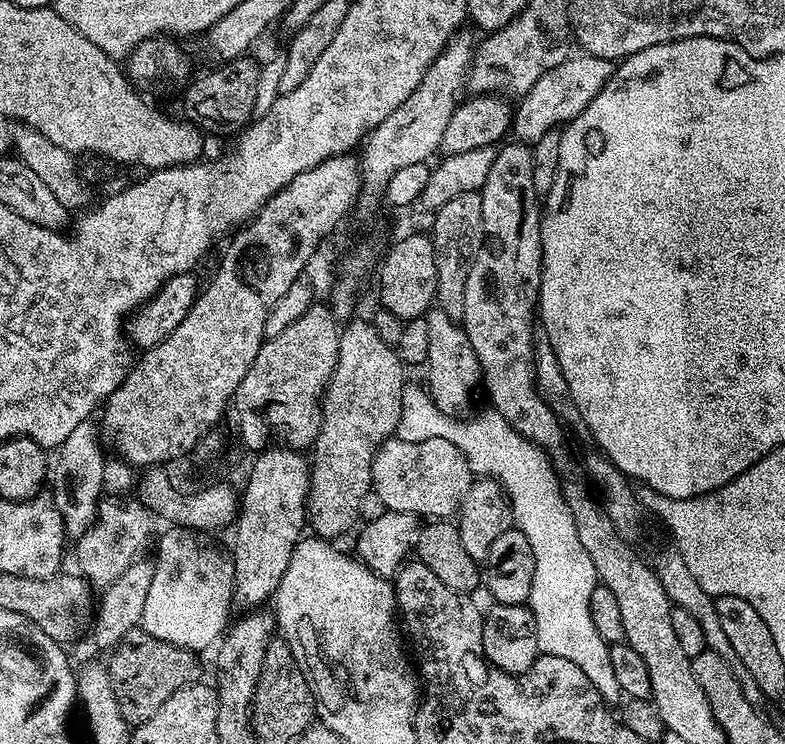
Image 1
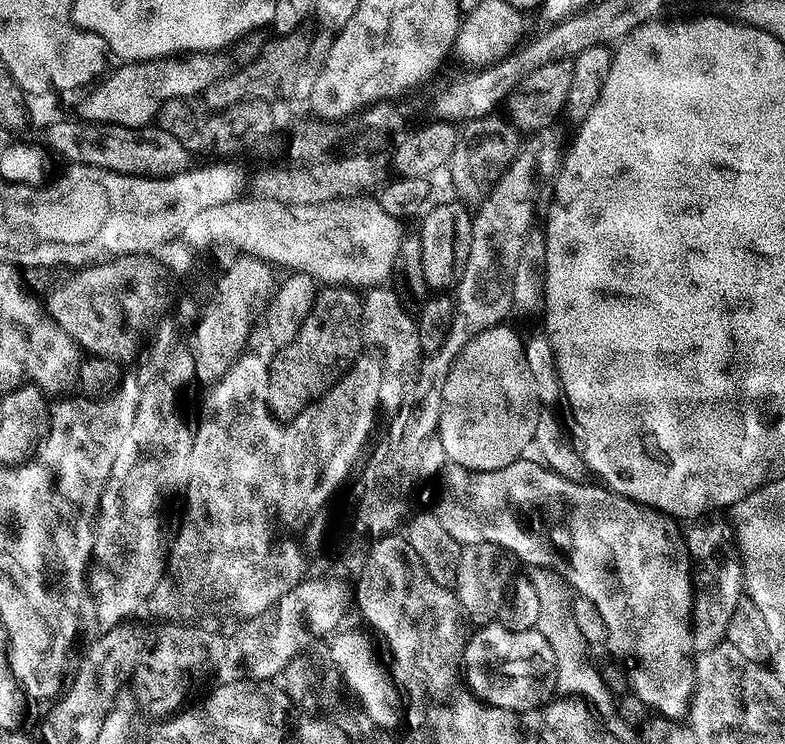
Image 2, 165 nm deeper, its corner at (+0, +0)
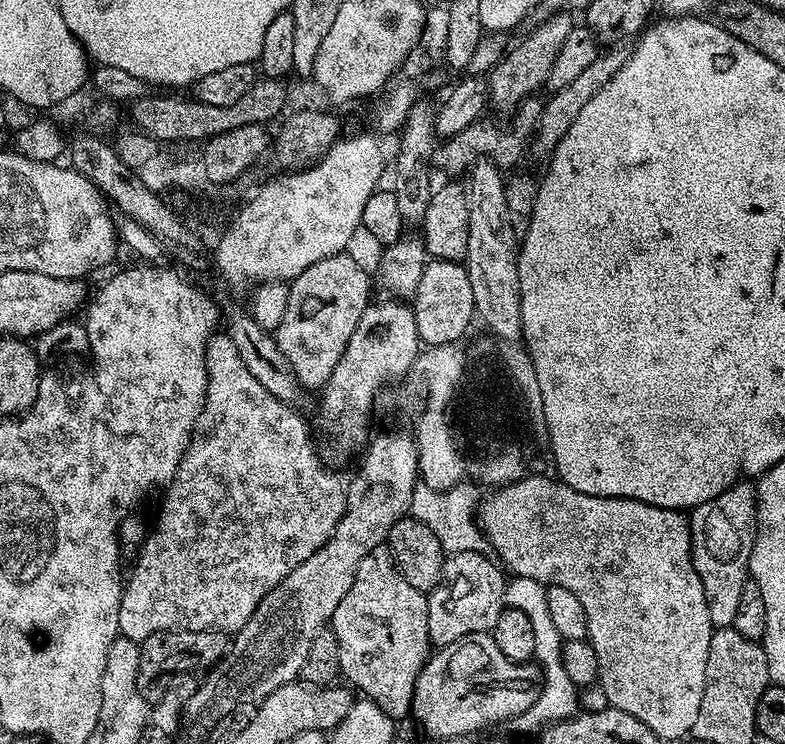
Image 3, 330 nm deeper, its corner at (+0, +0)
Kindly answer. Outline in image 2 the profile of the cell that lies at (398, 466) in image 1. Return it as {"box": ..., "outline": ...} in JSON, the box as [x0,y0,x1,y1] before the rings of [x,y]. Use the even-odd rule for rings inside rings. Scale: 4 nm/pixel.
{"box":[434,458,694,719],"outline":[[[521,458],[496,470],[481,472],[454,463],[447,467],[434,513],[450,538],[462,546],[488,540],[505,553],[513,552],[528,566],[551,568],[558,573],[575,595],[590,598],[597,607],[606,625],[605,647],[622,660],[635,660],[630,670],[633,694],[659,715],[672,719],[685,717],[691,703],[694,660],[692,631],[686,621],[690,598],[678,564],[677,525],[663,512],[618,495],[603,485],[564,480],[536,458]]]}

